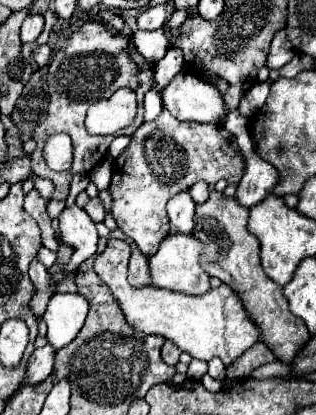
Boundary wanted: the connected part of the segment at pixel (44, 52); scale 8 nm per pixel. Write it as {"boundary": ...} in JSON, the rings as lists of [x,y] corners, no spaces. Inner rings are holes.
{"boundary":[[[44,44],[44,46],[40,46],[34,54],[34,60],[36,60],[36,64],[42,68],[42,66],[46,66],[48,62],[50,62],[50,56],[52,56],[52,48],[48,46],[48,44]]]}

